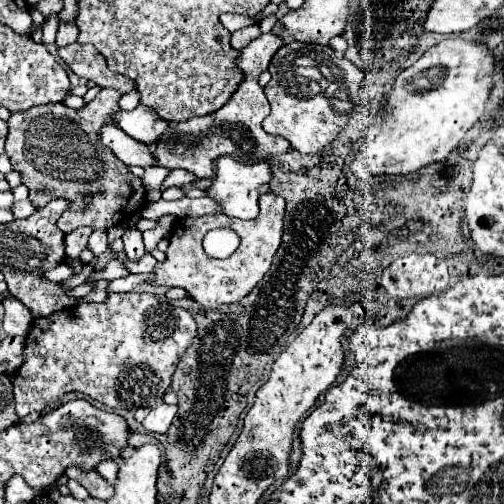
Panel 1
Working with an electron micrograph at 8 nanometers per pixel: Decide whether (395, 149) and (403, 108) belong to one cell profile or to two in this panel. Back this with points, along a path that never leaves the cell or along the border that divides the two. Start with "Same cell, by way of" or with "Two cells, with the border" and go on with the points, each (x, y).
Same cell, by way of (394, 148)

